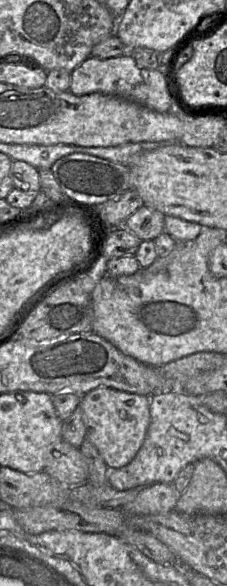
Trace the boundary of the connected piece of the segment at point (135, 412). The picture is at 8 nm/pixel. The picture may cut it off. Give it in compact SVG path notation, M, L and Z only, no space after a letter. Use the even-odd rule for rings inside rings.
M99 387L81 396L80 410L87 429L87 440L98 450L110 469L129 464L141 448L150 425L150 397Z

